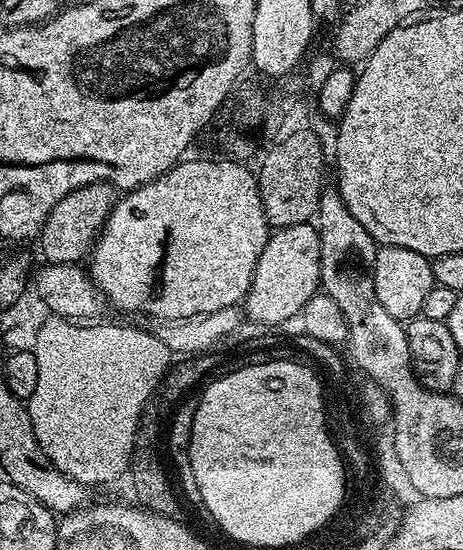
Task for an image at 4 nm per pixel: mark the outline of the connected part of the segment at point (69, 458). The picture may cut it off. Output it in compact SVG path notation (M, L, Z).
M51 315L41 327L33 350L36 390L29 398L28 407L34 433L46 457L68 478L87 486L110 484L129 469L130 457L136 449L130 432L134 432L138 404L150 392L150 384L158 380L158 372L162 372L166 353L170 351L153 331L104 323L75 322Z

